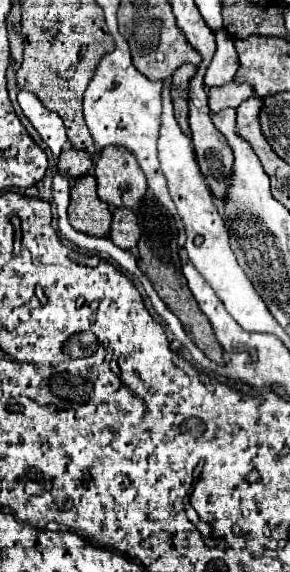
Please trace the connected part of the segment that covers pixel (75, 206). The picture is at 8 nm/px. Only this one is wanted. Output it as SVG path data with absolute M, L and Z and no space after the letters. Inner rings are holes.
M84 175L74 181L70 191L70 207L68 207L70 225L76 231L84 231L86 235L106 237L110 233L110 207L98 199L96 195L96 179L92 175Z

